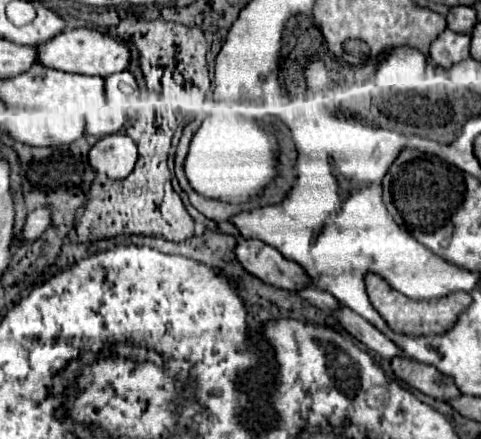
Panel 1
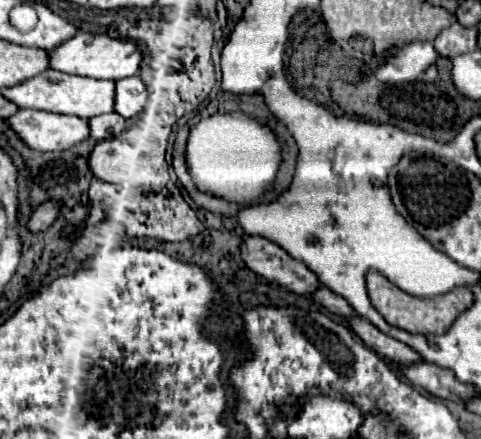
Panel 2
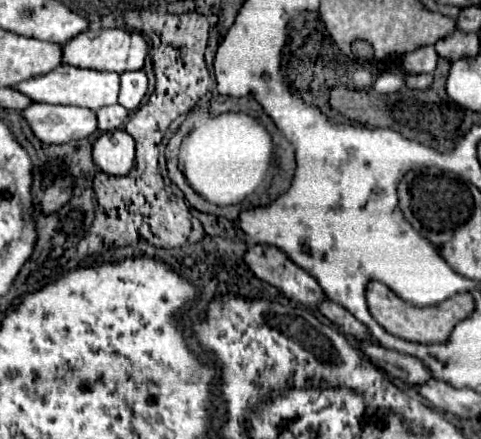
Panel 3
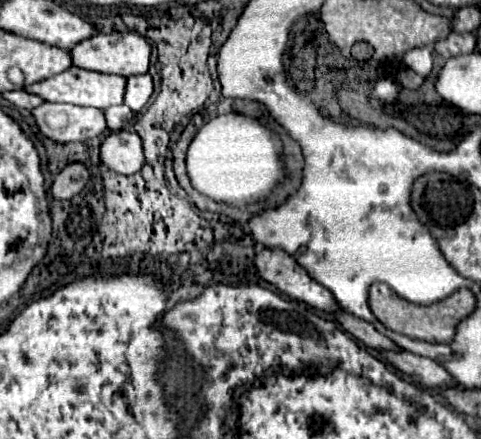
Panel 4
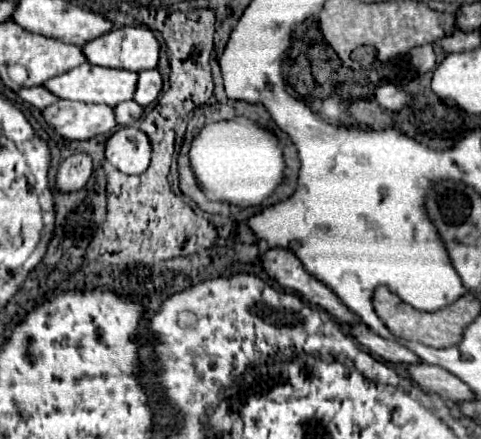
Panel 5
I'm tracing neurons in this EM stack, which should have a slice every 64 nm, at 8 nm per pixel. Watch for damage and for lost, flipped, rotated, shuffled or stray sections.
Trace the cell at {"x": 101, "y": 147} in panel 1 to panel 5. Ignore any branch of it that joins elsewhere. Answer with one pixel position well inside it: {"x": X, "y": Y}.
{"x": 128, "y": 150}

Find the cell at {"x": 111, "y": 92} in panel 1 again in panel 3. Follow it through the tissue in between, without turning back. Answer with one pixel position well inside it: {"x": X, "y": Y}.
{"x": 132, "y": 86}

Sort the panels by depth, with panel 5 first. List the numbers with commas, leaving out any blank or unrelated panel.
5, 4, 3, 2, 1

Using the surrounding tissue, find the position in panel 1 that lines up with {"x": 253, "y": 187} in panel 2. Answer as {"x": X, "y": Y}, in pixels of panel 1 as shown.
{"x": 255, "y": 192}

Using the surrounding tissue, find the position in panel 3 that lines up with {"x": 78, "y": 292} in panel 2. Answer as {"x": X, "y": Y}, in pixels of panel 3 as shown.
{"x": 79, "y": 284}

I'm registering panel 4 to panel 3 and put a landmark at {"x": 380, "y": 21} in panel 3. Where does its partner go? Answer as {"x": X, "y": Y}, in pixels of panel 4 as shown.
{"x": 377, "y": 22}

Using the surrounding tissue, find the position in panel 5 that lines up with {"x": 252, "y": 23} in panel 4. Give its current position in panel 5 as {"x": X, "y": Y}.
{"x": 251, "y": 25}

